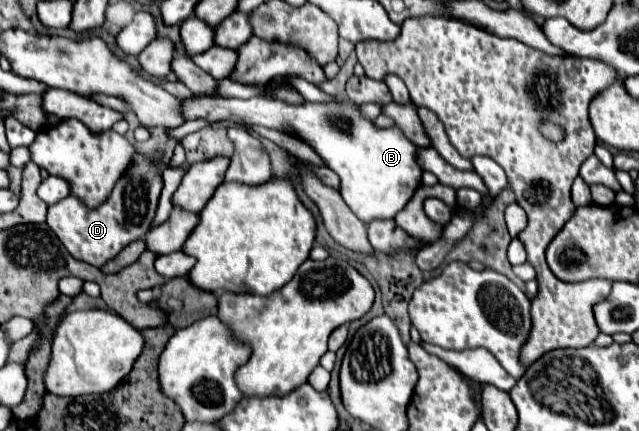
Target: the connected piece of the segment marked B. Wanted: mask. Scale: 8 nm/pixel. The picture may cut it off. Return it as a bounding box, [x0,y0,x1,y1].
[180,96,422,222]

